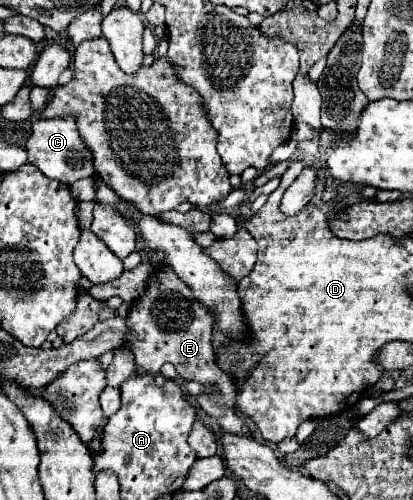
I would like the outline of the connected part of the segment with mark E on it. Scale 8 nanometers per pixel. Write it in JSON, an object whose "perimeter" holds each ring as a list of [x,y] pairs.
{"perimeter":[[[164,265],[160,271],[154,271],[148,279],[146,293],[134,303],[132,311],[128,313],[128,345],[136,357],[136,365],[140,371],[158,375],[164,363],[172,363],[178,375],[184,381],[198,381],[198,383],[214,383],[222,393],[220,397],[208,395],[197,398],[200,408],[217,421],[221,429],[233,434],[249,435],[249,429],[234,413],[236,391],[232,379],[218,367],[216,355],[212,351],[212,317],[206,309],[192,297],[190,289],[176,277],[176,273]]]}

